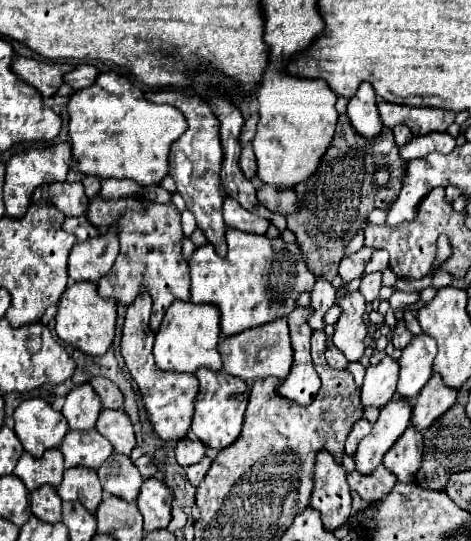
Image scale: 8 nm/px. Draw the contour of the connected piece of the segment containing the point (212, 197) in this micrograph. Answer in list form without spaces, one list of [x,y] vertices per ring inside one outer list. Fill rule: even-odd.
[[[148,91],[146,99],[152,103],[170,103],[174,107],[178,107],[186,121],[188,121],[188,129],[186,133],[172,145],[170,151],[170,177],[176,181],[178,193],[184,197],[186,201],[186,209],[194,213],[198,227],[204,231],[208,243],[212,243],[216,247],[216,251],[220,253],[220,257],[224,257],[226,253],[226,223],[222,219],[222,191],[220,191],[220,165],[222,165],[222,145],[220,145],[220,135],[218,135],[218,119],[212,113],[212,109],[208,107],[208,103],[204,103],[200,97],[192,99],[192,97],[178,97],[172,91]]]

